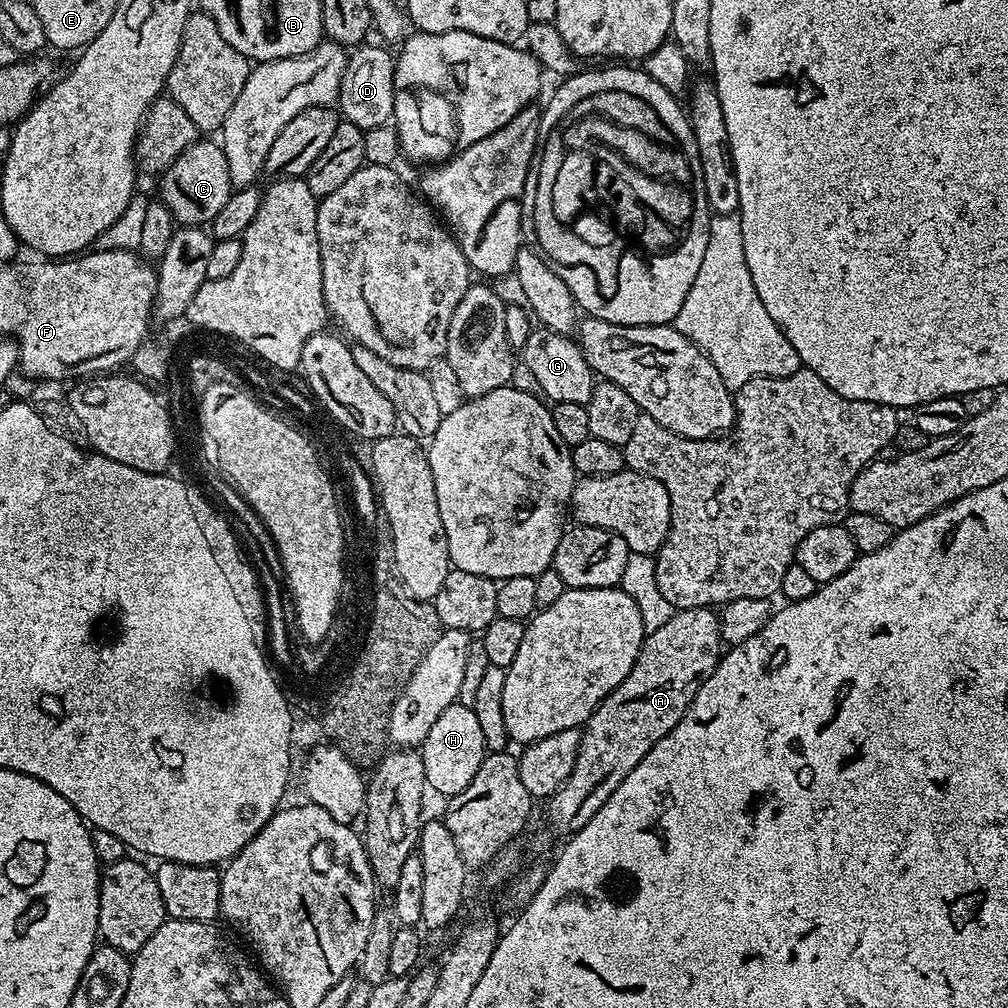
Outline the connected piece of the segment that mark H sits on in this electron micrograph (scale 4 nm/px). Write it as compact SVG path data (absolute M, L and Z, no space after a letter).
M459 702L446 706L446 710L438 714L438 722L430 726L430 734L426 734L418 751L424 767L424 782L431 791L433 788L445 798L451 798L466 790L466 786L474 782L474 774L478 774L478 766L482 766L486 755L482 730L478 727L474 710Z

